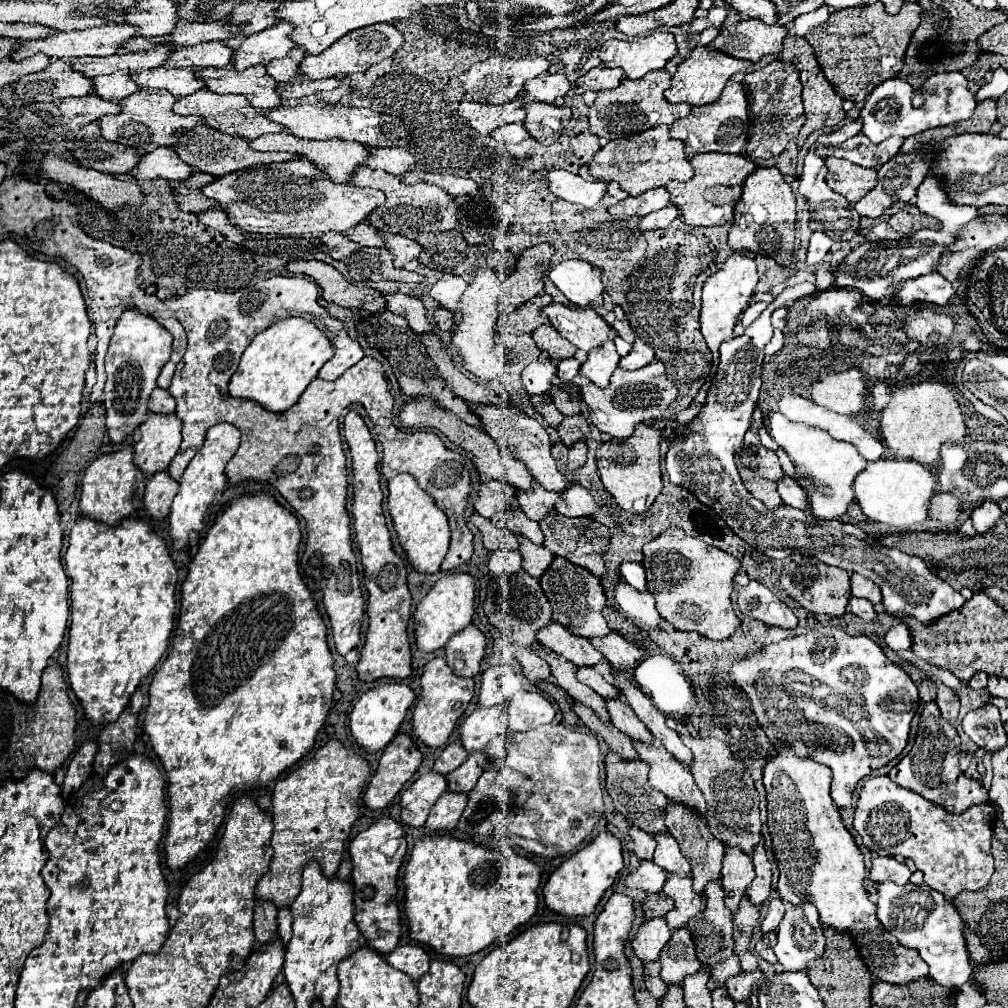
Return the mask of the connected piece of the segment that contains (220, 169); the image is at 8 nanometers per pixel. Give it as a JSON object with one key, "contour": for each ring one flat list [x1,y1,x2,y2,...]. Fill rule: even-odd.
{"contour":[[204,124,192,128,192,132,186,132,174,150,194,170,208,172,212,176,232,174,232,172,238,172,242,168,250,168,250,166,258,166,258,164,274,164,274,162,288,162,288,160,300,158,300,156,290,154,290,152,256,152,254,148,250,148,250,140,246,140,242,136,228,136,224,132,208,128]]}

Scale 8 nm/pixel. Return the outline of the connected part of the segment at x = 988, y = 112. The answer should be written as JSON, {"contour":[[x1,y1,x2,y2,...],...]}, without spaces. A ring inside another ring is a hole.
{"contour":[[986,99,978,102,976,112,974,112,974,116,970,120,954,124,954,126,960,126,966,132,987,133,990,132,990,126,994,122,996,122,996,101]]}

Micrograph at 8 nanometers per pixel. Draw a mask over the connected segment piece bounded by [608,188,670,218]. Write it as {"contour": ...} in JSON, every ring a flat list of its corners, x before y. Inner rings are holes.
{"contour":[[652,188,640,196,628,196,626,200,610,206,608,212,614,216,646,216,654,210,660,210,670,204,670,196,666,188]]}

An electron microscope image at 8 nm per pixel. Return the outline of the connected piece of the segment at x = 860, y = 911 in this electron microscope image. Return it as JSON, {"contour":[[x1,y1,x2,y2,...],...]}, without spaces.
{"contour":[[780,740,772,744,778,754,764,766,764,786,768,794,772,852,780,870,780,898,792,906,798,906,804,898,806,902,810,900,810,904,818,908,820,922,826,928,834,928,838,934,850,934,874,980,908,986,928,976,928,964,916,950,898,944,876,916,876,906,864,888,864,856,830,798,830,770,810,758,798,758,792,748]]}

